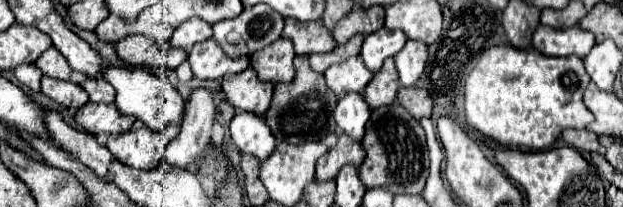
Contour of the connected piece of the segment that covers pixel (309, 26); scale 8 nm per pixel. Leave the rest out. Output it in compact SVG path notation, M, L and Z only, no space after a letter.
M287 19L281 37L293 41L297 55L329 53L337 45L333 35L323 27L321 21L297 23L295 19Z

